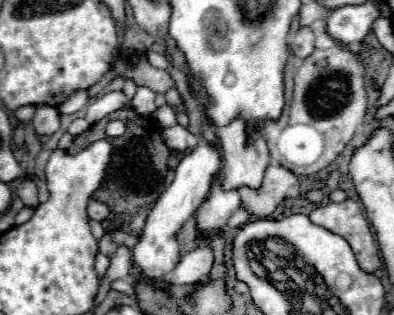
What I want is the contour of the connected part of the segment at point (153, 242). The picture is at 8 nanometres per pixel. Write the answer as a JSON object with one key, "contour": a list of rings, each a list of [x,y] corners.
{"contour":[[[201,139],[199,145],[181,159],[179,169],[175,169],[173,183],[151,205],[149,215],[145,219],[145,227],[141,231],[141,237],[137,239],[137,243],[131,249],[131,261],[143,273],[143,277],[153,279],[153,281],[165,279],[167,273],[179,263],[181,255],[179,255],[177,233],[181,231],[181,227],[189,221],[189,217],[197,211],[197,207],[207,197],[213,175],[217,175],[219,169],[221,169],[221,151],[211,147],[205,139]]]}

